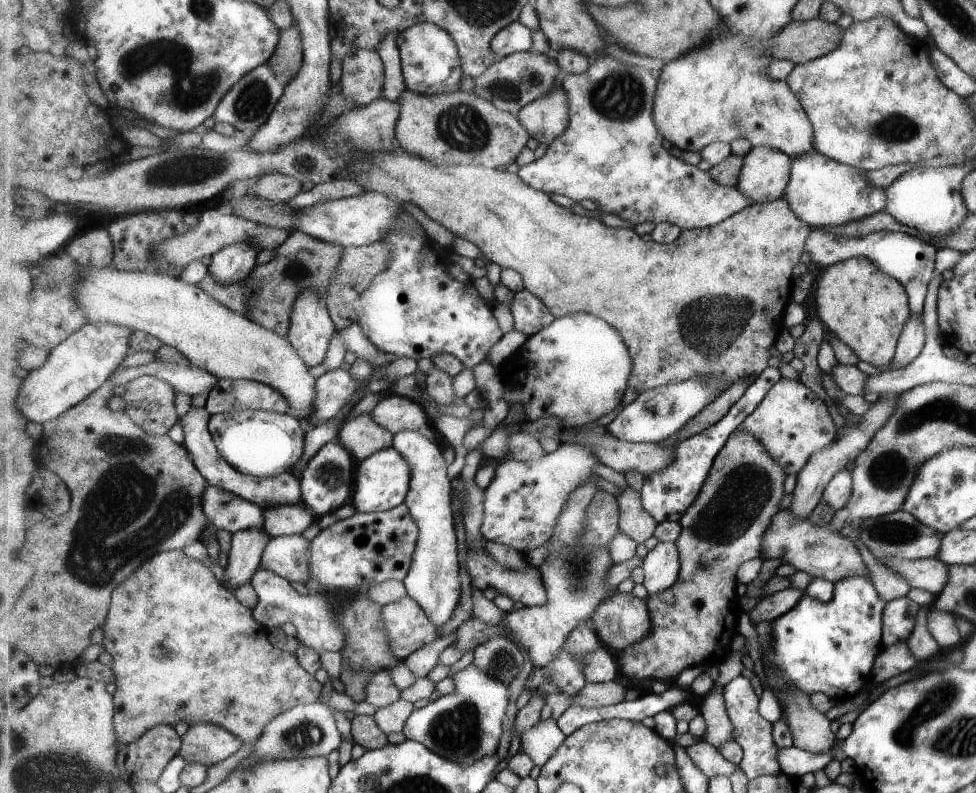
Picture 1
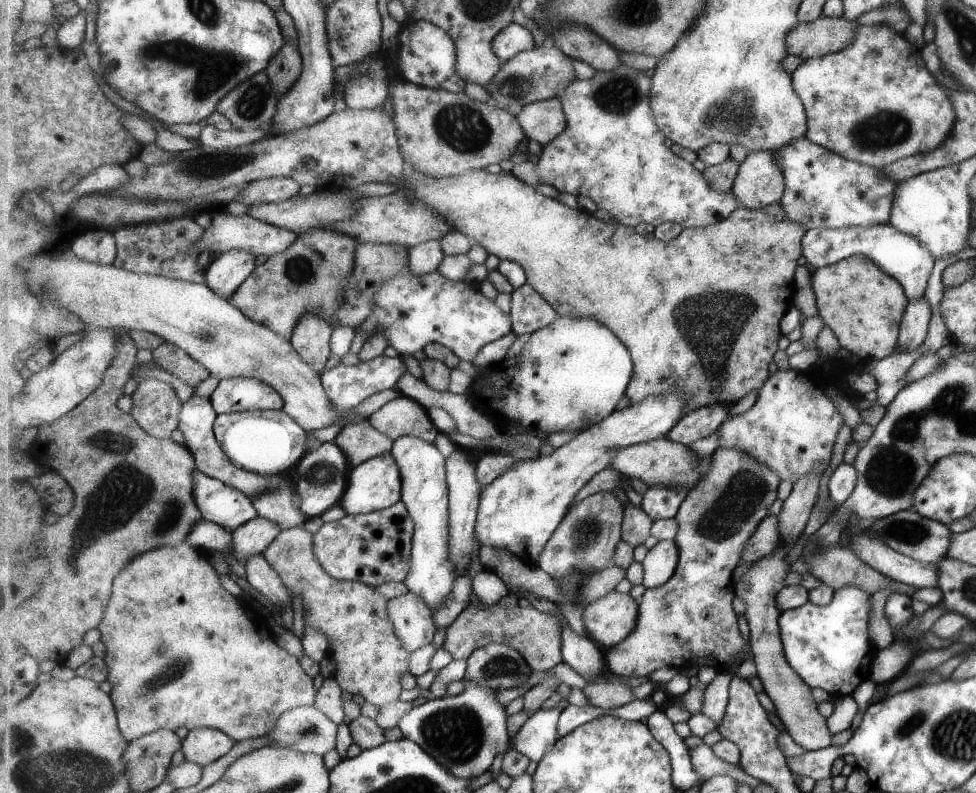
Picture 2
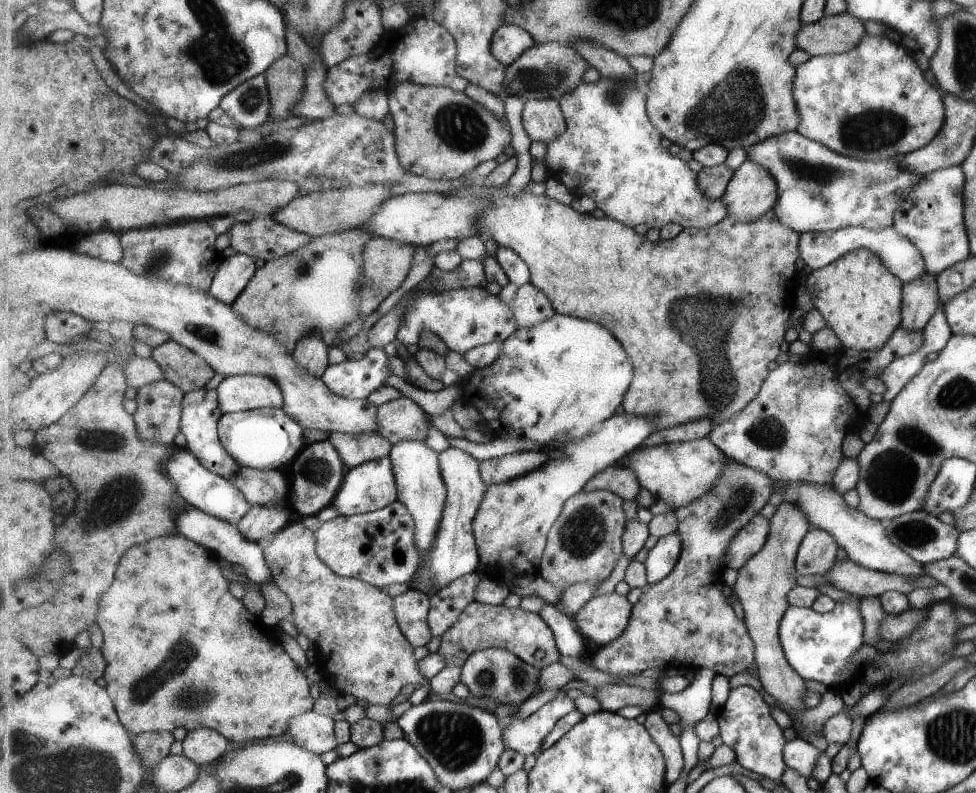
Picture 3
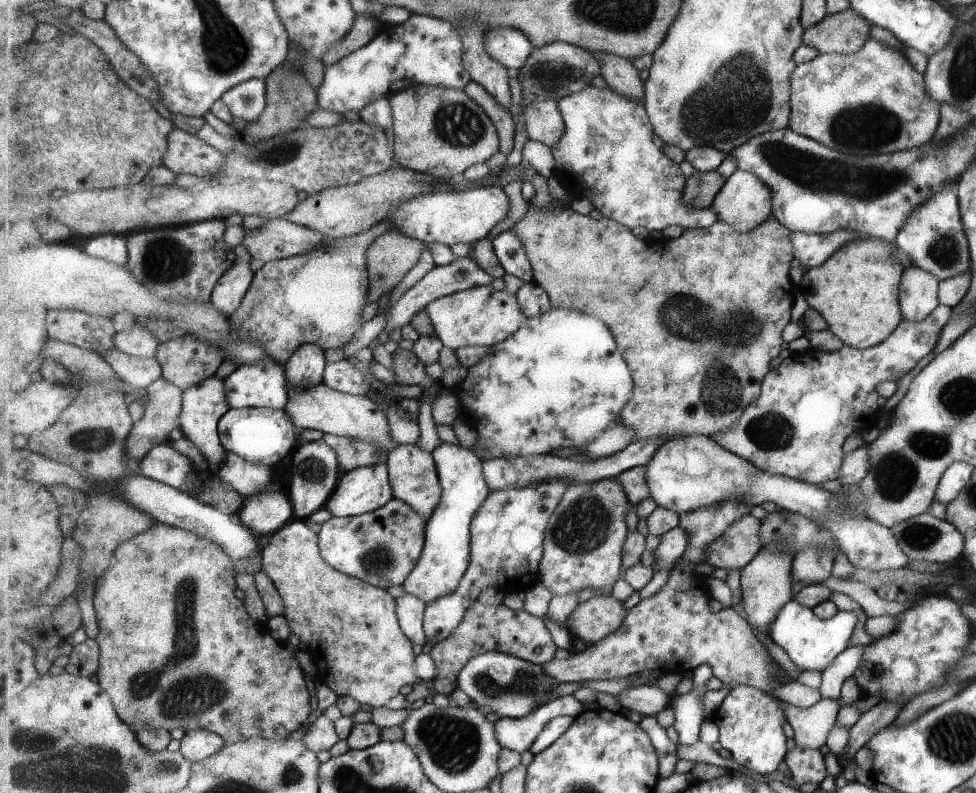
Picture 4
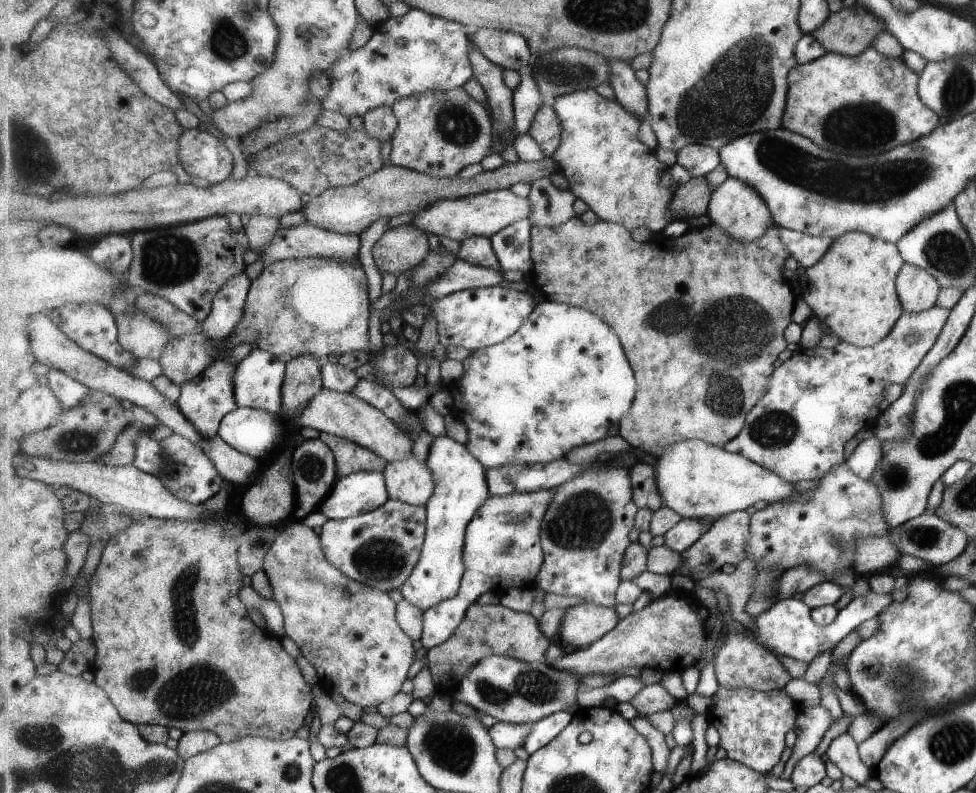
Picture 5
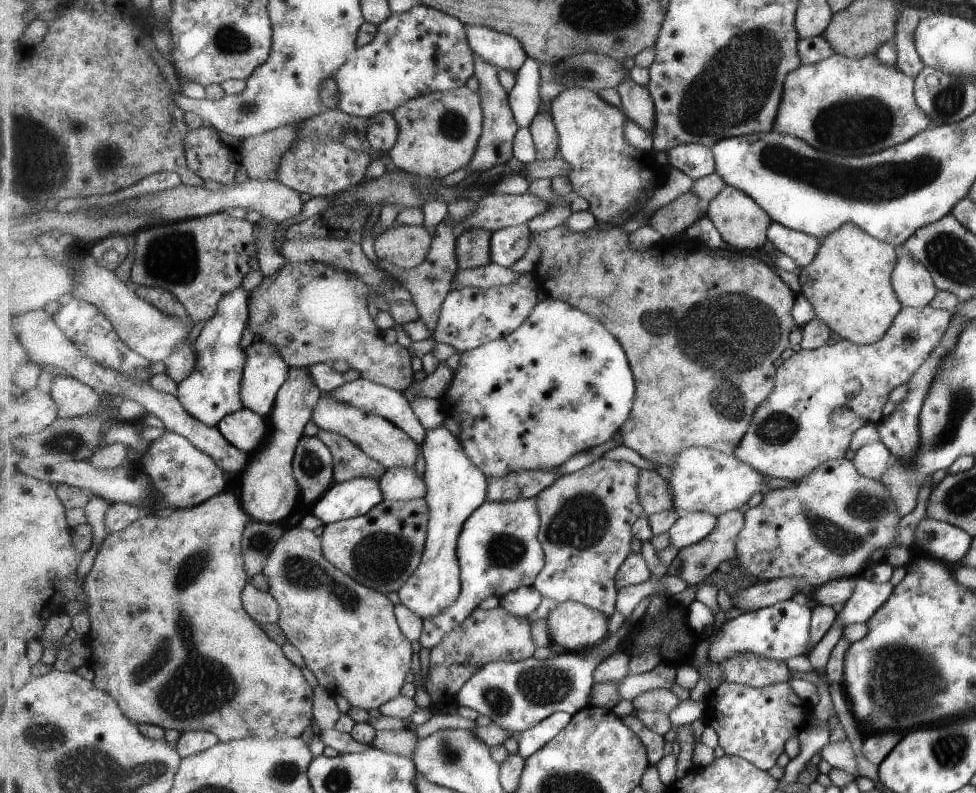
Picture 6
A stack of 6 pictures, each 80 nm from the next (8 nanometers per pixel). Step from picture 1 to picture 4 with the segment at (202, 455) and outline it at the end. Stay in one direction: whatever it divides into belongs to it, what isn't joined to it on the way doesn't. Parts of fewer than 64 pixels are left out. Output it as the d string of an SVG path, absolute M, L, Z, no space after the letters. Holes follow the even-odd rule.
M213 375L203 380L201 384L184 391L183 410L180 414L181 424L179 428L184 432L184 436L191 439L212 462L212 468L215 472L225 454L218 426L223 415L232 409L225 380L226 378L222 379Z

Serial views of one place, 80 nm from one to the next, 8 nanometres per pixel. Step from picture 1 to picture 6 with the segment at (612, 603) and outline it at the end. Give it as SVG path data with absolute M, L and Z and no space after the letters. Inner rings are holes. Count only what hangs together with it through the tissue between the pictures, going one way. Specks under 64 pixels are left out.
M572 600L560 602L550 612L548 618L554 643L573 653L584 653L600 644L610 634L609 626L612 625L612 618L607 618L601 610Z

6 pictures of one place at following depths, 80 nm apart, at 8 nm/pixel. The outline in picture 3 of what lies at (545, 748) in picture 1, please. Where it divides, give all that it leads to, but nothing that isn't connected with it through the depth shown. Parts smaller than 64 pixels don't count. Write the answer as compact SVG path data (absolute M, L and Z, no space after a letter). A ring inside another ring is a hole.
M564 695L545 703L532 715L524 719L509 716L503 720L503 738L507 749L513 749L525 756L541 754L544 738L554 726L571 711L577 709L575 699Z

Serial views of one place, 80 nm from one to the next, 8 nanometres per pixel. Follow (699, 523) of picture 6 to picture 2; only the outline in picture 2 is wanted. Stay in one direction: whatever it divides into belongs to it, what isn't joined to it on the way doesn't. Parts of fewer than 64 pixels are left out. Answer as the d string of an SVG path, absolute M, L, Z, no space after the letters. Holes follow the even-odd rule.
M660 540L649 550L642 561L644 564L644 585L648 589L661 586L677 570L680 548L675 540Z

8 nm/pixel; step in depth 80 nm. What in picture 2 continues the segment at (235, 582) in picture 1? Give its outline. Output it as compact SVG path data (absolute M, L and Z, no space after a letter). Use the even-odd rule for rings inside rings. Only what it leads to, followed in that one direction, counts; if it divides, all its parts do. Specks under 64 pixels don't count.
M257 515L234 530L235 556L239 562L253 555L263 555L267 547L279 536L282 526L267 517Z

